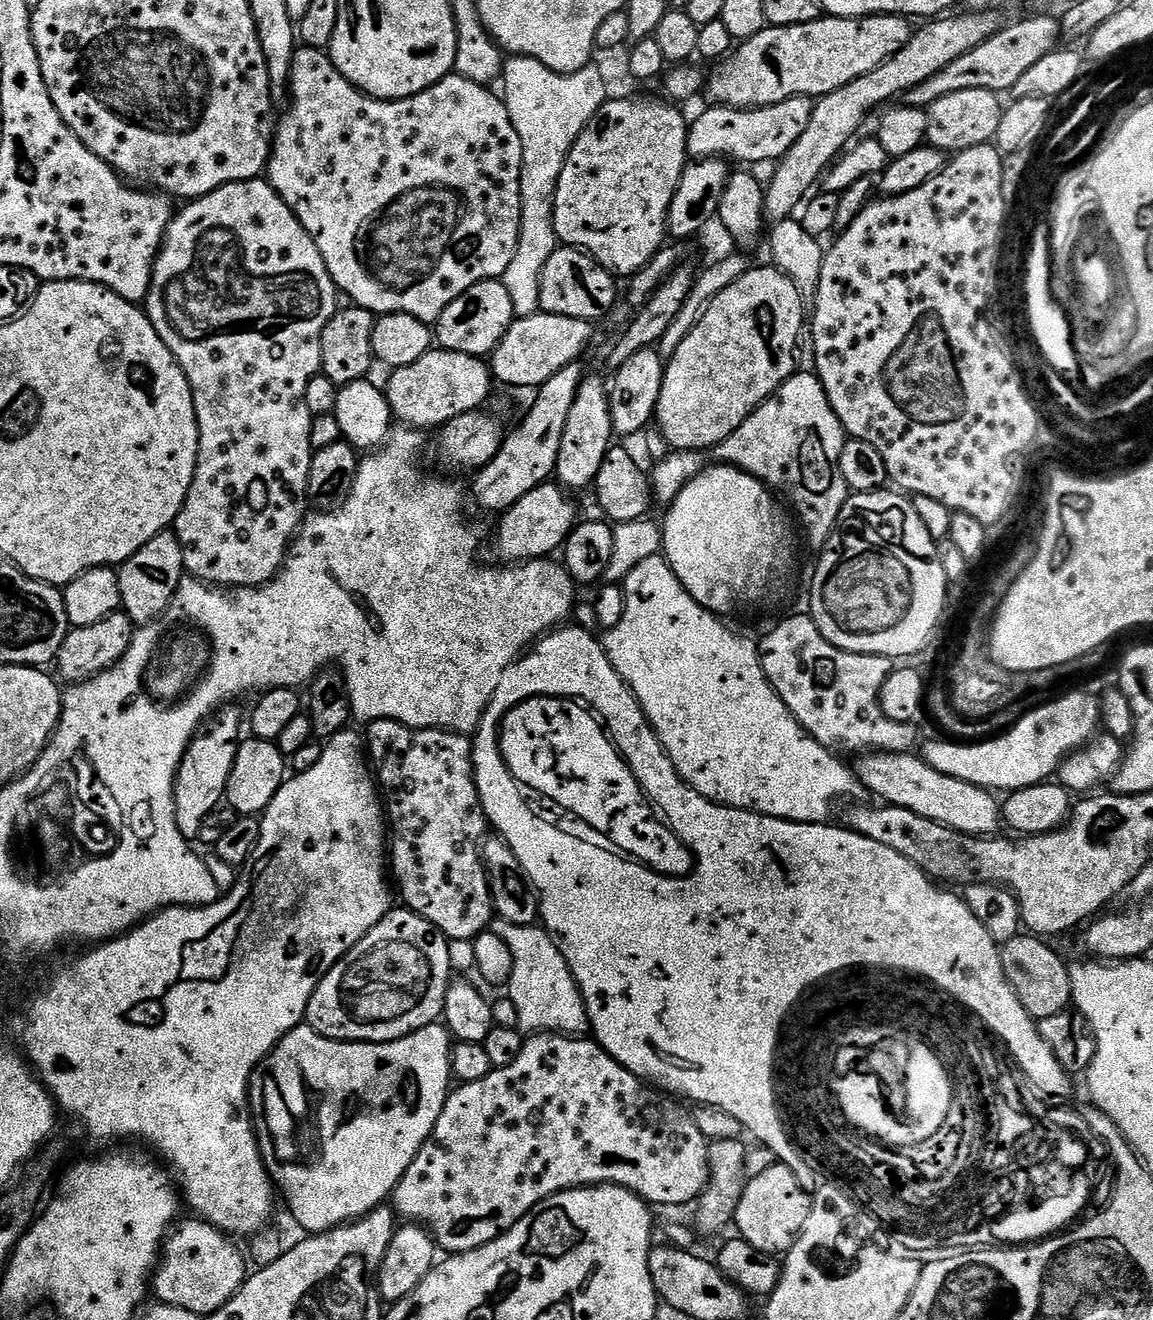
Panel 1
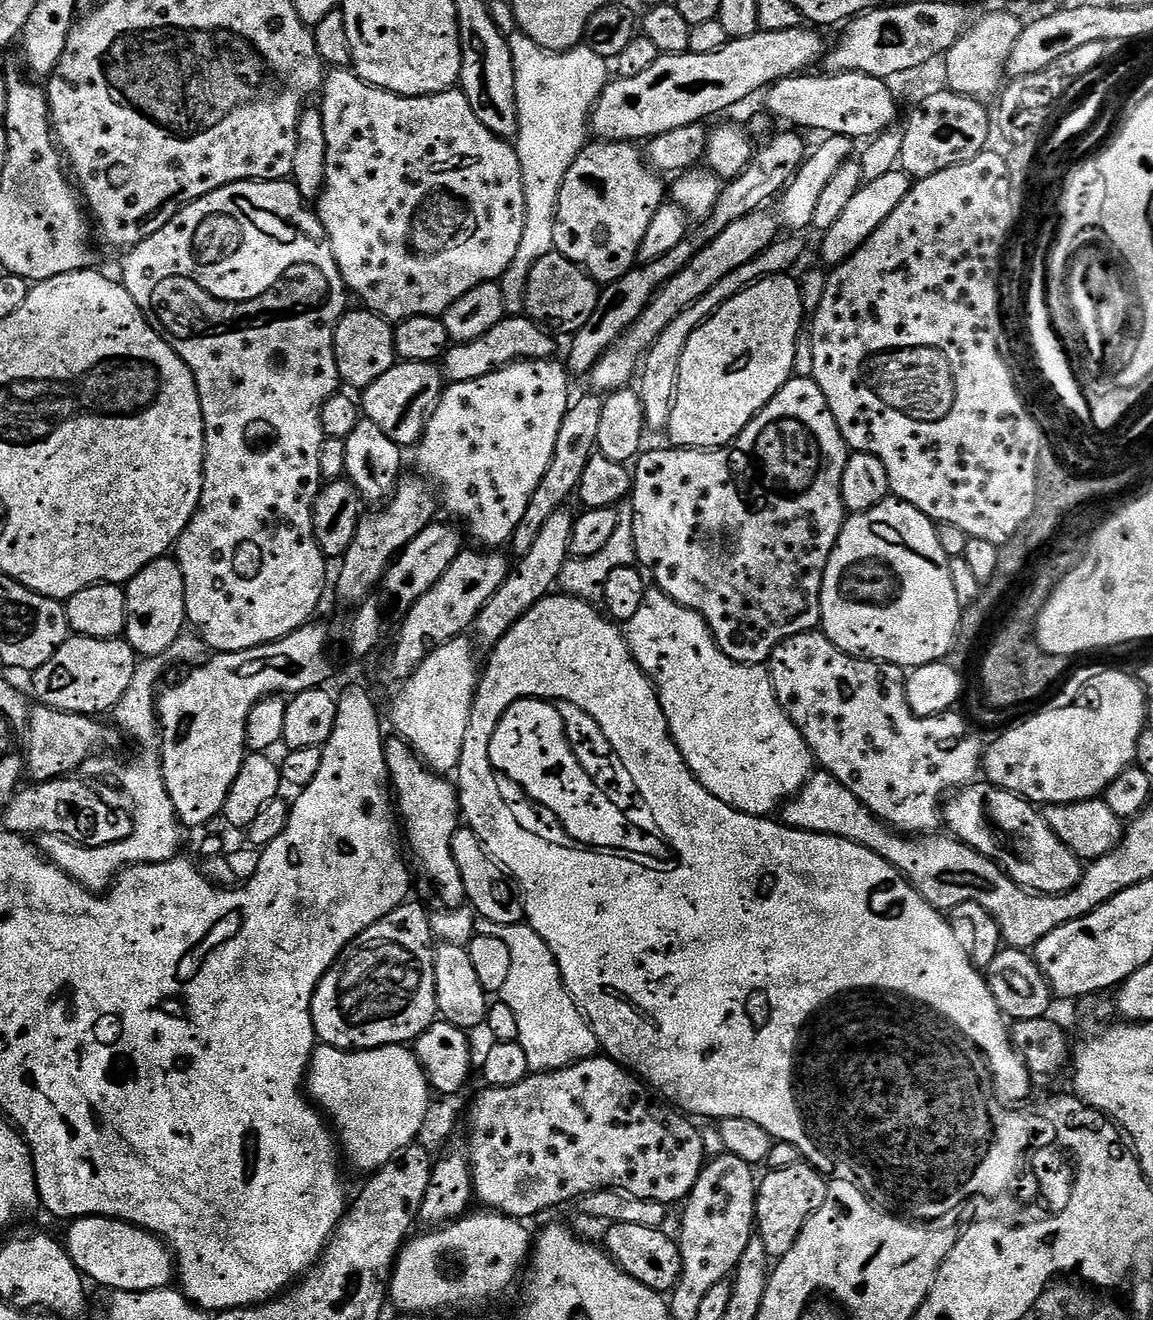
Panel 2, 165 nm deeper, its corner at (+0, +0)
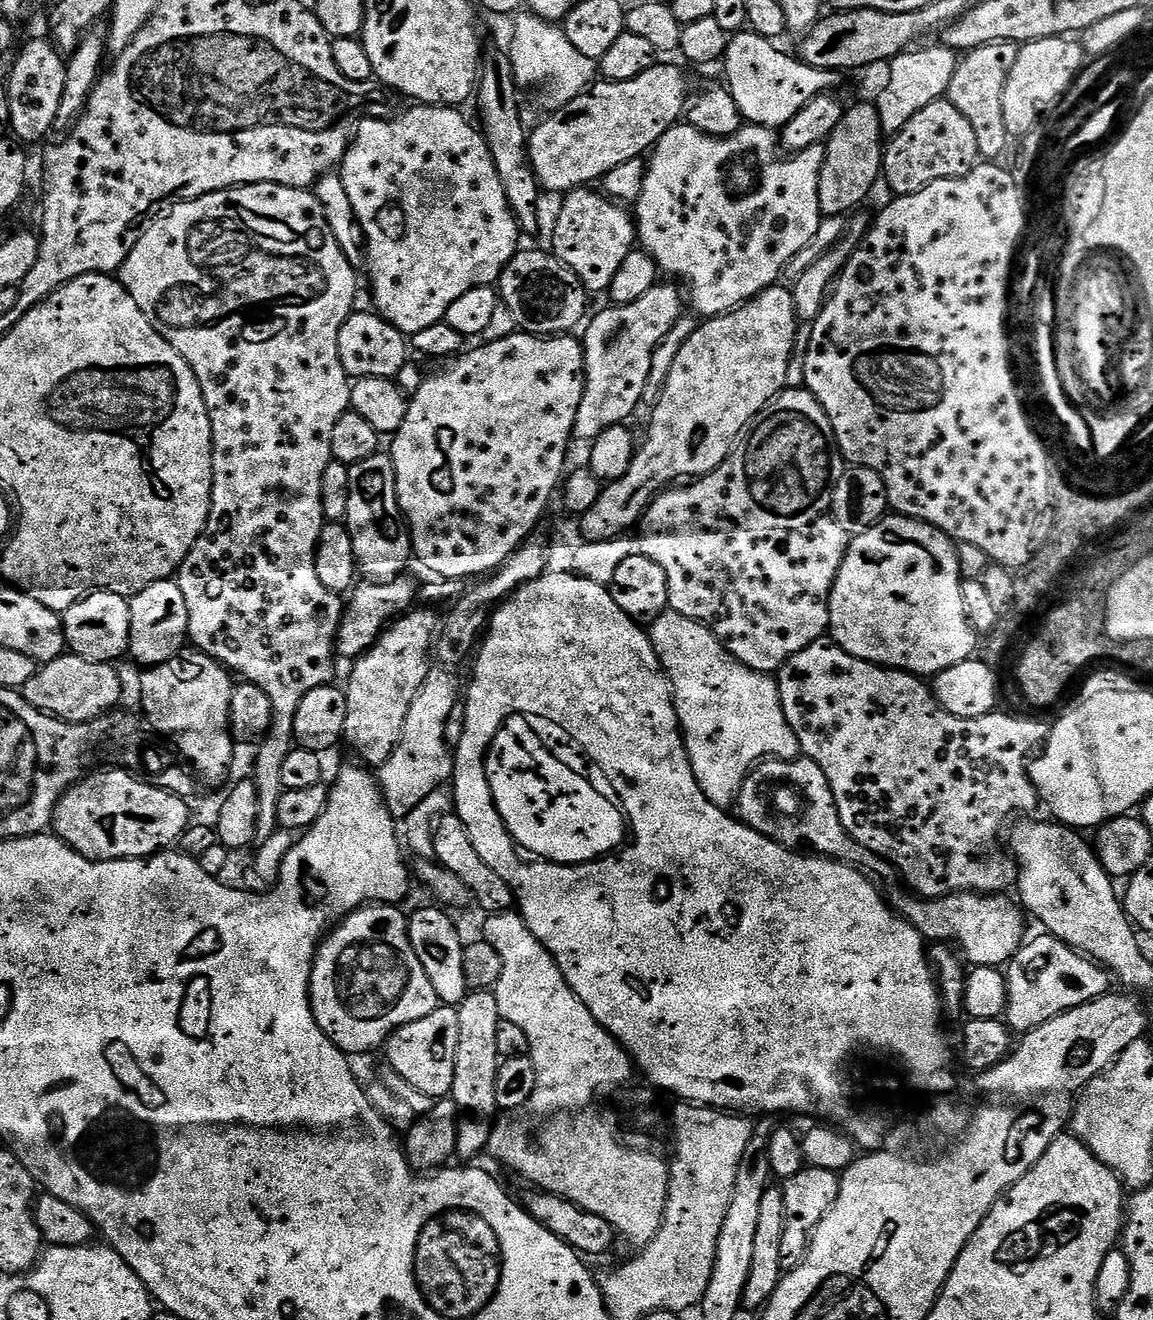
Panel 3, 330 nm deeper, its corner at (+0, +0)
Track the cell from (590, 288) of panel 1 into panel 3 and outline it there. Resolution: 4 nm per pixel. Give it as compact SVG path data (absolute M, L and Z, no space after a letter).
M517 251L512 261L506 265L498 281L498 295L510 308L517 322L519 331L533 336L559 336L573 331L572 327L585 319L584 311L588 308L589 293L584 283L551 251Z

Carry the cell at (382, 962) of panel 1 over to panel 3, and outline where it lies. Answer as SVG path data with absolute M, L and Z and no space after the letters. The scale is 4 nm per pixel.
M377 904L362 907L357 912L351 912L345 920L340 921L335 928L325 935L320 947L316 949L316 961L312 964L312 991L310 993L312 1013L320 1029L330 1038L330 1042L334 1042L334 1046L338 1046L346 1054L372 1052L375 1048L383 1049L393 1032L397 1032L402 1026L406 1026L410 1022L418 1022L418 1018L426 1018L426 1014L430 1014L438 1006L434 986L430 986L430 978L426 978L426 970L422 966L422 962L418 962L418 954L408 937L409 917L403 916L399 912L400 910L399 907L390 904Z

